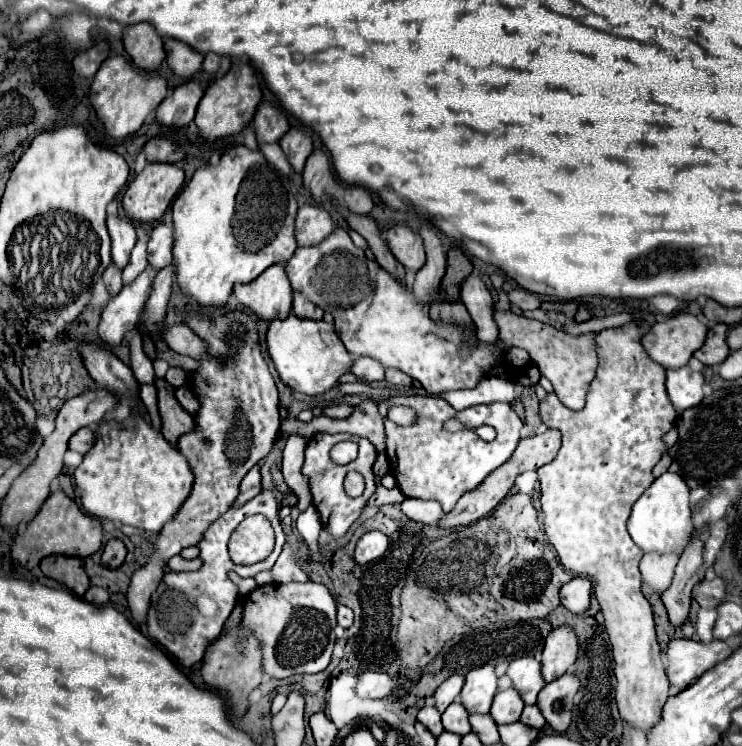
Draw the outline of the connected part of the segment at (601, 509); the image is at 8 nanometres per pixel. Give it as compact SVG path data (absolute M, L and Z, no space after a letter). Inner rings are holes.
M633 322L619 328L601 330L595 336L595 352L599 358L599 366L587 392L587 402L583 410L570 410L559 402L559 398L553 392L539 402L539 414L543 424L547 428L557 428L561 432L563 444L557 456L549 464L541 466L537 474L541 480L541 510L549 542L557 550L565 570L571 570L575 576L585 576L593 582L593 594L601 606L605 618L605 632L609 634L609 642L613 648L617 678L615 700L619 706L619 714L629 724L641 730L649 730L661 718L663 704L669 698L669 680L665 674L661 648L655 638L653 612L647 598L641 594L639 560L643 552L631 540L625 524L633 502L655 480L651 470L667 450L661 438L675 426L677 412L665 392L665 370L645 354L639 338L641 332ZM551 406L559 408L559 424L555 424L555 412Z

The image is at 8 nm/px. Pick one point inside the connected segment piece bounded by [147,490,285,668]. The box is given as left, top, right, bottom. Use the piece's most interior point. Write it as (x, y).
(176, 621)

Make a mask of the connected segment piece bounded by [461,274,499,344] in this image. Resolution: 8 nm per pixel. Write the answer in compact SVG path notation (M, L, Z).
M471 274L463 286L461 286L461 302L465 304L469 316L475 322L477 338L481 342L493 344L499 336L499 328L495 324L495 310L493 310L493 298L483 284L483 280L475 274Z

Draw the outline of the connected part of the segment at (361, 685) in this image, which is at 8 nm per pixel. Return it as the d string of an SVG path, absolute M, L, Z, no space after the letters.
M363 672L357 676L355 692L359 698L385 698L395 690L395 682L383 672Z

